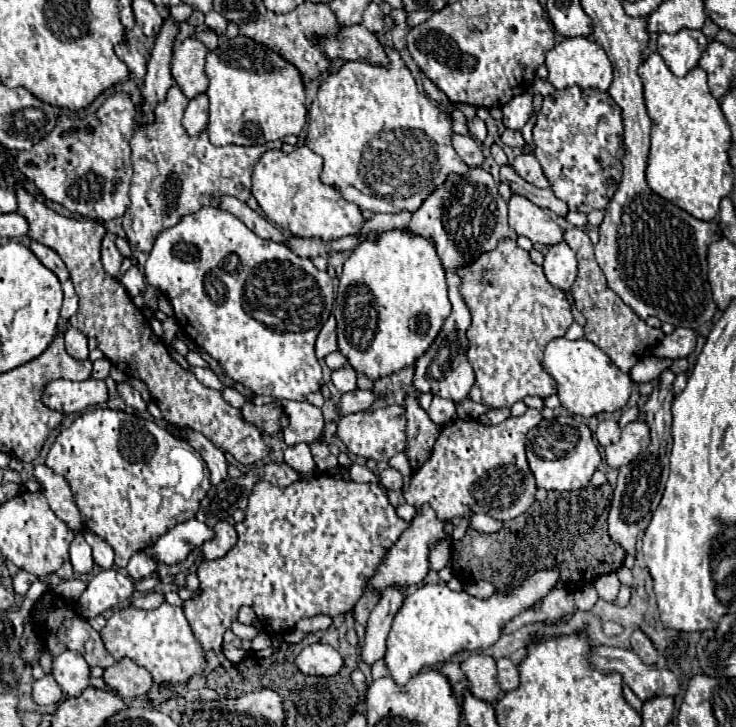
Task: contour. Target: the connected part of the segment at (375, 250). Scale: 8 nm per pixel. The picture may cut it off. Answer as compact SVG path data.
M401 229L381 233L375 243L363 241L349 255L343 265L335 301L333 315L337 319L339 351L349 359L349 365L357 375L365 375L371 381L413 367L413 363L433 345L445 319L451 315L445 269L435 247L425 237Z

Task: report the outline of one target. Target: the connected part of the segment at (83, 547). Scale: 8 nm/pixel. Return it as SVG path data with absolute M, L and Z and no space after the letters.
M77 533L75 539L71 541L69 557L71 557L71 565L73 565L75 573L85 575L85 573L91 573L91 569L95 567L95 561L91 557L91 547L87 545L87 541L83 539L81 533Z

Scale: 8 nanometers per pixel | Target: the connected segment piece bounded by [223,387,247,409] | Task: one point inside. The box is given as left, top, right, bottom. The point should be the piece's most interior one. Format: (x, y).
(232, 395)

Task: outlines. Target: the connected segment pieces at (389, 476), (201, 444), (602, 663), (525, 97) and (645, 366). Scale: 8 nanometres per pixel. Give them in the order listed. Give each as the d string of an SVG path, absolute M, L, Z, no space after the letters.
M391 467L383 469L379 473L379 479L381 479L381 485L385 489L393 489L393 491L401 491L403 489L403 477L401 477L401 473L397 469L391 469Z
M185 431L185 439L195 451L201 453L203 461L207 463L211 485L219 485L223 479L227 479L227 461L221 449L217 449L205 435L195 433L195 431Z
M593 647L591 663L599 671L621 673L623 681L641 701L649 701L653 697L677 697L681 693L681 685L671 671L659 671L643 665L643 661L639 661L639 657L629 649Z
M531 93L515 95L505 107L503 107L503 125L507 129L523 129L523 125L533 115L531 105Z
M643 357L637 361L637 365L629 371L629 377L635 383L647 383L659 379L661 371L671 367L671 359L659 359L659 357Z

